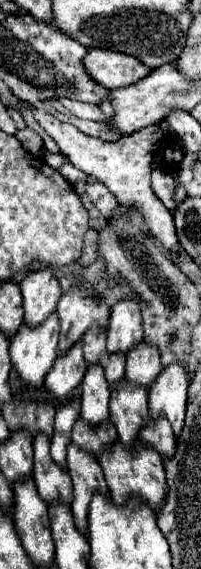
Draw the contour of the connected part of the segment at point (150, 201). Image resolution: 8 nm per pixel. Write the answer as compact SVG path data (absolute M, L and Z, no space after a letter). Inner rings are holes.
M22 102L22 104L28 106L34 112L36 120L40 122L40 126L56 140L58 148L68 156L68 160L78 170L102 180L122 206L132 206L134 210L140 210L144 214L144 218L146 218L148 232L166 250L176 250L178 248L178 238L176 238L176 230L174 230L174 218L172 218L170 210L156 198L156 194L150 188L152 152L156 150L160 140L168 134L168 126L164 126L164 122L148 126L148 128L142 128L142 130L130 134L130 136L124 136L120 142L104 142L100 138L92 138L92 136L82 134L72 124L64 124L64 122L56 120L52 114L46 114L46 112L42 112L42 110L26 104L26 102Z

